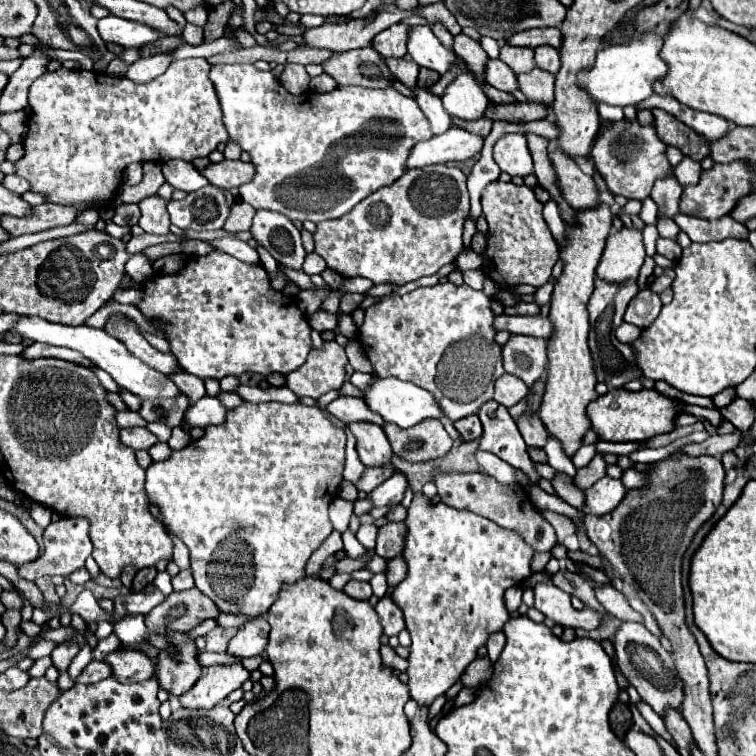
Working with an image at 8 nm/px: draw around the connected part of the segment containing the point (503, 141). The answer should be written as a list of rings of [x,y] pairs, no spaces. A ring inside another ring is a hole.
[[[504,134],[494,144],[494,160],[502,172],[510,176],[532,174],[532,156],[524,134]]]

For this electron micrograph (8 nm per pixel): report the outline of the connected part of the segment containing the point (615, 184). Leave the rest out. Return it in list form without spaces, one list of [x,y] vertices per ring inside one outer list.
[[[620,120],[616,124],[602,124],[594,140],[594,150],[590,152],[598,172],[606,178],[606,184],[612,194],[620,194],[626,198],[642,200],[650,196],[650,190],[656,178],[664,178],[672,172],[672,166],[666,158],[666,144],[656,136],[652,124],[640,126],[638,122]]]

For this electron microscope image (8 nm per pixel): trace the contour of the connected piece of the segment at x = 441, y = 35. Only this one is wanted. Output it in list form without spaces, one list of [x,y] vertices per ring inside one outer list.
[[[434,24],[434,26],[432,26],[432,32],[436,34],[436,38],[438,38],[448,50],[452,50],[452,34],[450,34],[442,24]]]

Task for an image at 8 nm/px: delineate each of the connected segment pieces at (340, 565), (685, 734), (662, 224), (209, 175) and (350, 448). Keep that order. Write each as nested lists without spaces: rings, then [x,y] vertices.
[[[368,552],[364,558],[360,558],[360,560],[352,560],[352,558],[344,558],[344,560],[338,560],[336,564],[334,564],[334,570],[338,572],[338,574],[342,574],[342,572],[354,572],[354,570],[360,570],[360,568],[364,568],[364,564],[366,564],[366,560],[368,558],[372,558],[372,552]]]
[[[668,708],[668,712],[664,714],[664,724],[666,724],[666,730],[672,734],[674,742],[676,742],[676,748],[680,752],[690,752],[690,744],[692,744],[692,732],[682,716],[682,712],[676,712],[676,708]]]
[[[666,216],[658,218],[656,228],[658,228],[658,232],[660,232],[660,236],[662,236],[662,238],[676,238],[676,234],[680,232],[680,230],[678,230],[678,226],[674,224],[674,220],[672,220],[672,218],[666,218]]]
[[[222,160],[218,164],[209,164],[202,174],[210,184],[230,190],[232,186],[240,186],[252,180],[256,174],[256,168],[252,162],[242,162],[242,160]]]
[[[346,428],[346,434],[348,434],[348,442],[346,442],[346,468],[344,468],[344,478],[350,480],[350,482],[356,482],[364,470],[364,464],[360,464],[360,458],[354,450],[354,436],[352,432]]]

